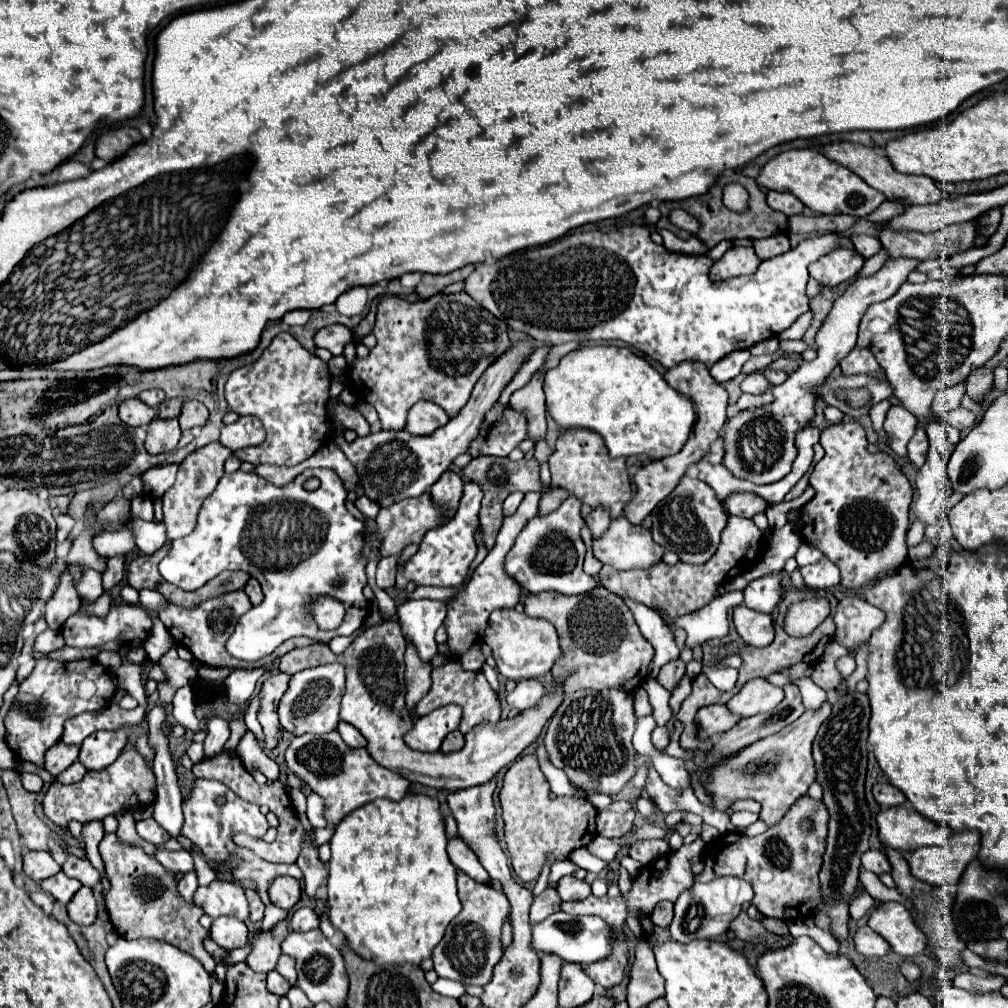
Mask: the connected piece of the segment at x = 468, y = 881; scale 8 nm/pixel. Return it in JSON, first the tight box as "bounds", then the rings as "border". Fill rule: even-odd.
{"bounds":[432,870,510,986],"border":[[[458,870],[458,896],[462,902],[462,912],[448,924],[442,942],[432,952],[434,970],[438,972],[438,976],[458,980],[466,986],[468,984],[484,986],[490,982],[494,964],[502,958],[500,928],[510,912],[510,904],[506,896],[494,892],[490,884],[480,884],[462,870]]]}

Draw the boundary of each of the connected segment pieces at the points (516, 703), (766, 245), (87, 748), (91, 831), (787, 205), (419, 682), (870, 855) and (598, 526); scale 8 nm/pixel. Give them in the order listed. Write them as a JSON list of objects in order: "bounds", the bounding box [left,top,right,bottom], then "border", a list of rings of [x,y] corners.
[{"bounds":[506,680,546,712],"border":[[[520,680],[514,688],[514,692],[510,692],[506,696],[506,702],[512,708],[524,712],[528,708],[534,708],[544,696],[546,696],[546,688],[538,680]]]},{"bounds":[754,236,790,260],"border":[[[770,236],[770,238],[762,238],[762,240],[754,240],[754,250],[756,256],[760,260],[768,260],[772,256],[784,254],[786,250],[790,250],[790,240],[788,236]]]},{"bounds":[78,730,126,770],"border":[[[126,730],[96,732],[94,736],[90,736],[90,740],[86,740],[86,744],[80,746],[78,760],[86,764],[86,770],[104,770],[118,758],[126,740]]]},{"bounds":[84,822,104,874],"border":[[[102,822],[98,824],[84,824],[84,842],[86,842],[86,858],[92,862],[92,866],[102,874],[104,870],[104,862],[98,854],[98,842],[104,838],[104,830],[102,830]]]},{"bounds":[768,190,804,216],"border":[[[770,190],[768,192],[768,204],[770,204],[770,208],[784,212],[786,216],[802,214],[802,210],[804,210],[804,204],[790,192],[774,192],[774,190]]]},{"bounds":[406,648,430,712],"border":[[[406,648],[406,708],[412,712],[416,704],[430,690],[430,664],[422,664],[418,656],[414,656],[414,648]]]},{"bounds":[864,850,890,874],"border":[[[868,850],[864,852],[864,868],[872,870],[874,874],[882,874],[882,872],[890,872],[890,864],[884,852],[880,850]]]},{"bounds":[586,508,610,538],"border":[[[594,508],[592,514],[586,518],[586,524],[592,532],[592,538],[600,538],[610,526],[610,514],[604,508]]]}]

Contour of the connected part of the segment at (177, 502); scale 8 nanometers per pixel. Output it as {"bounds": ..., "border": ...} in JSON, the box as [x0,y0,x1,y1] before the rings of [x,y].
{"bounds":[162,442,232,540],"border":[[[214,442],[214,444],[208,444],[208,446],[194,450],[190,456],[184,458],[184,462],[178,468],[176,484],[170,490],[166,490],[166,494],[162,496],[162,510],[164,510],[162,522],[166,526],[166,534],[170,540],[184,538],[186,534],[190,534],[194,530],[198,510],[200,510],[202,502],[214,492],[218,480],[224,474],[224,462],[230,456],[232,456],[232,452],[228,448],[224,448],[220,442]]]}

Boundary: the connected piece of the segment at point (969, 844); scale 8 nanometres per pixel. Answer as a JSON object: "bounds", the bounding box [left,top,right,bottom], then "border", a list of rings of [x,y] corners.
{"bounds":[908,832,978,888],"border":[[[956,832],[944,846],[926,846],[914,850],[908,858],[910,874],[926,884],[938,888],[952,888],[958,884],[966,864],[976,858],[978,848],[978,832]]]}

